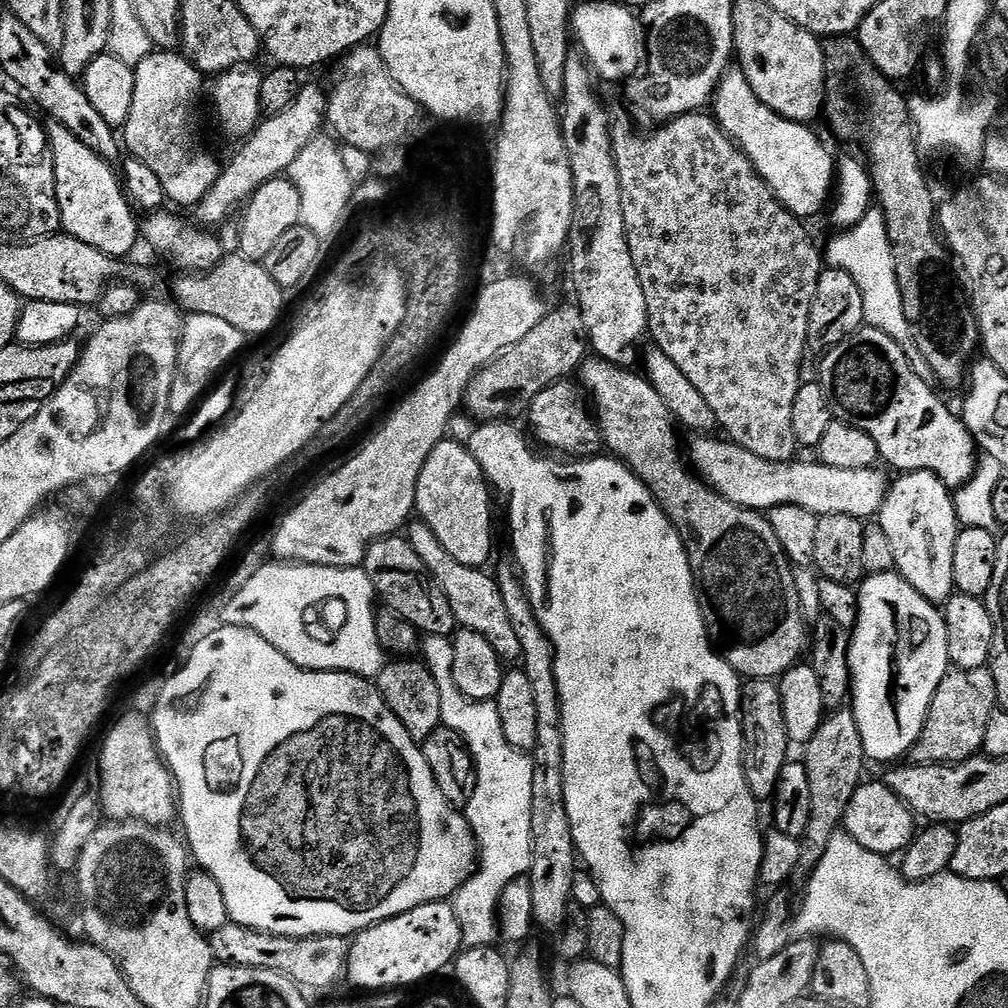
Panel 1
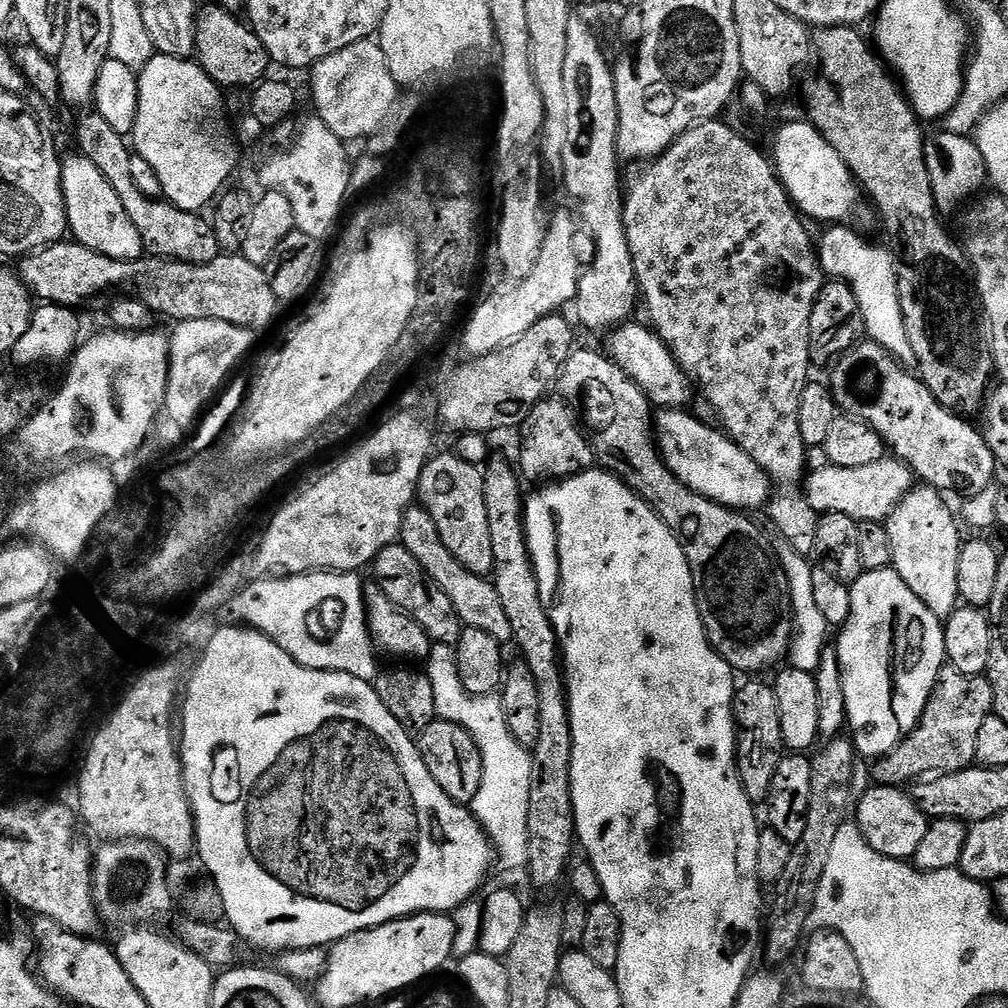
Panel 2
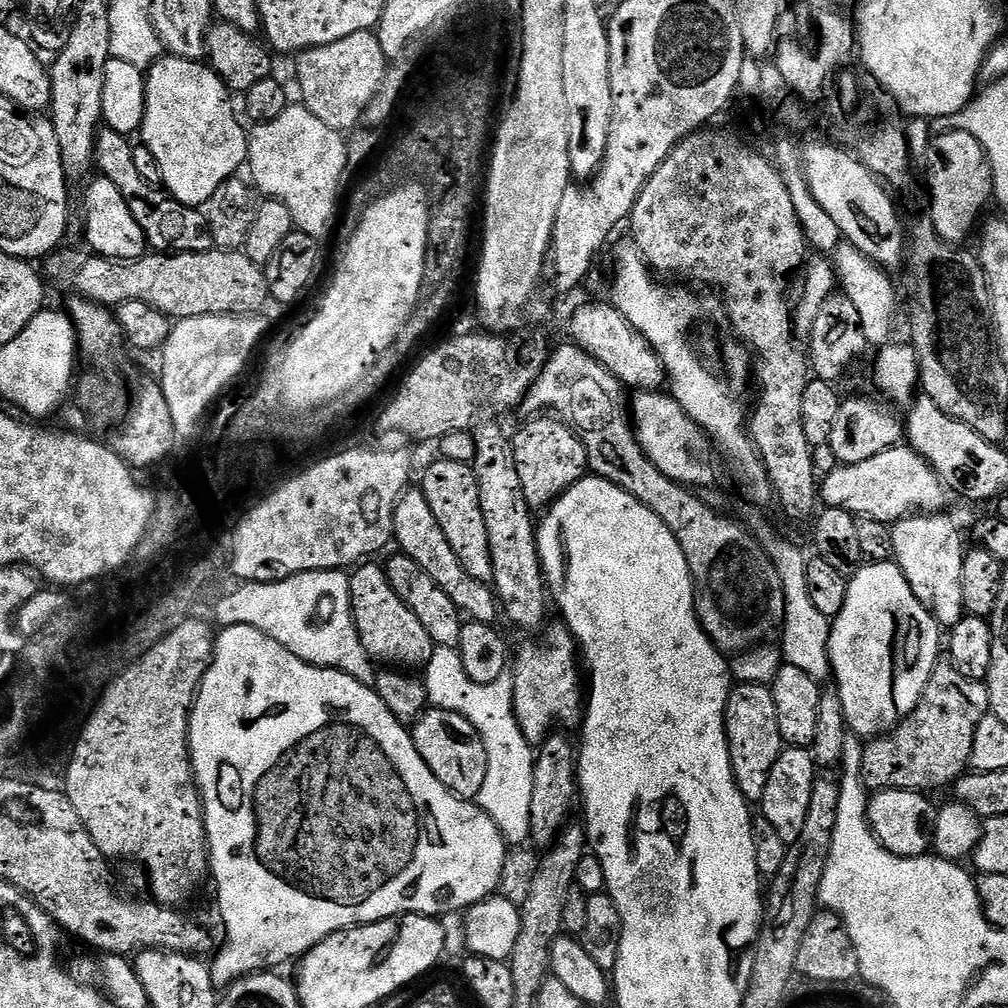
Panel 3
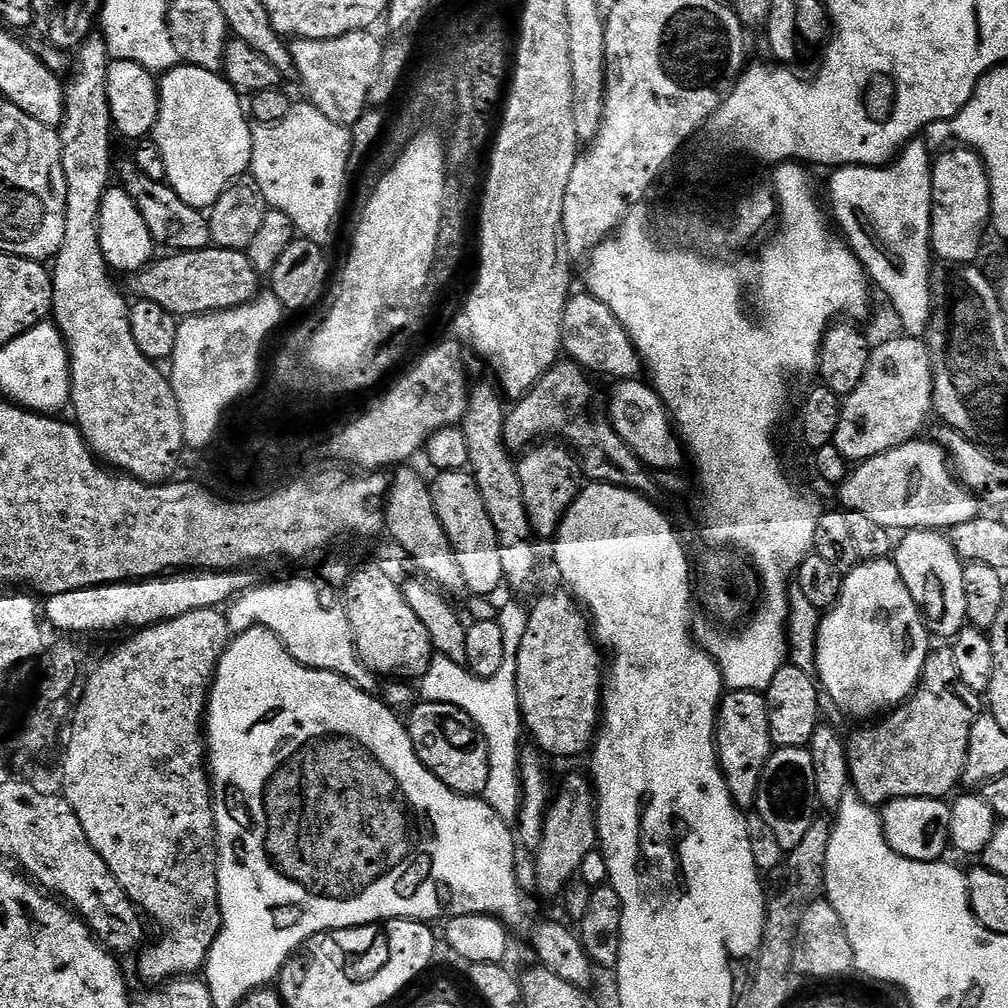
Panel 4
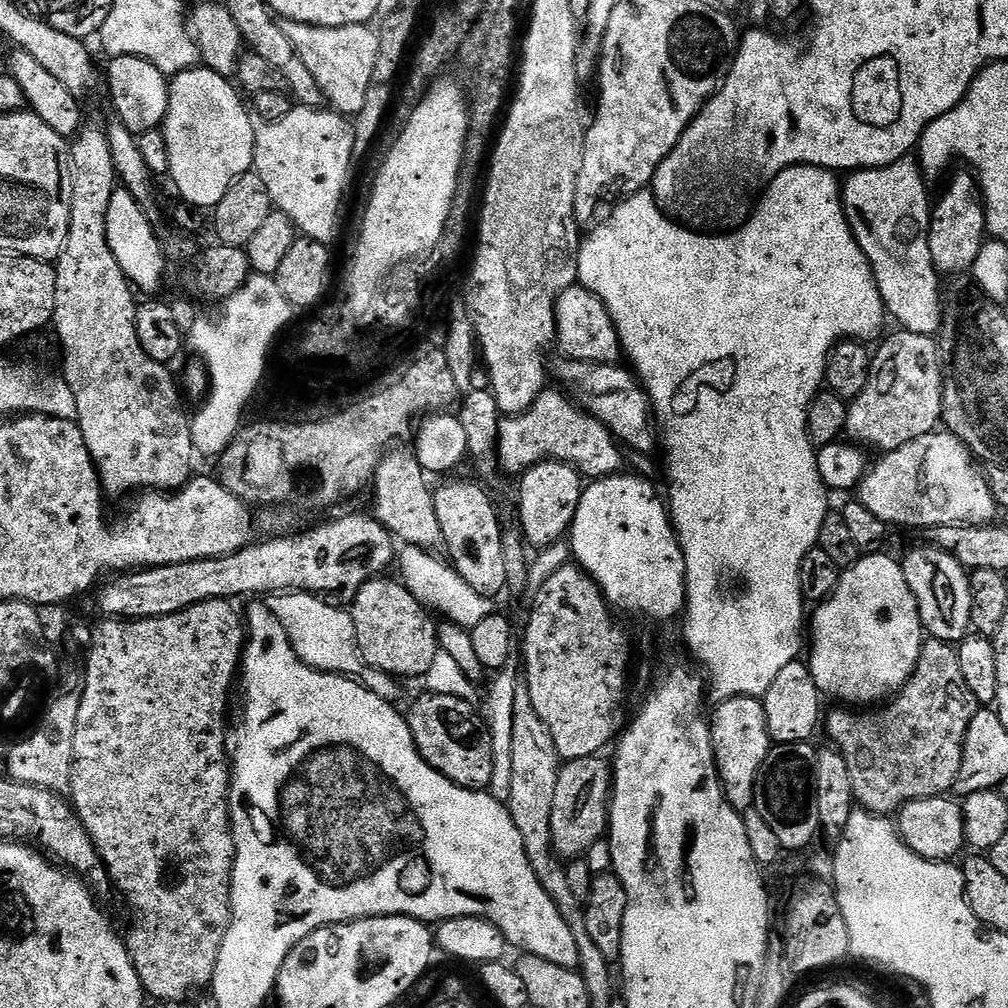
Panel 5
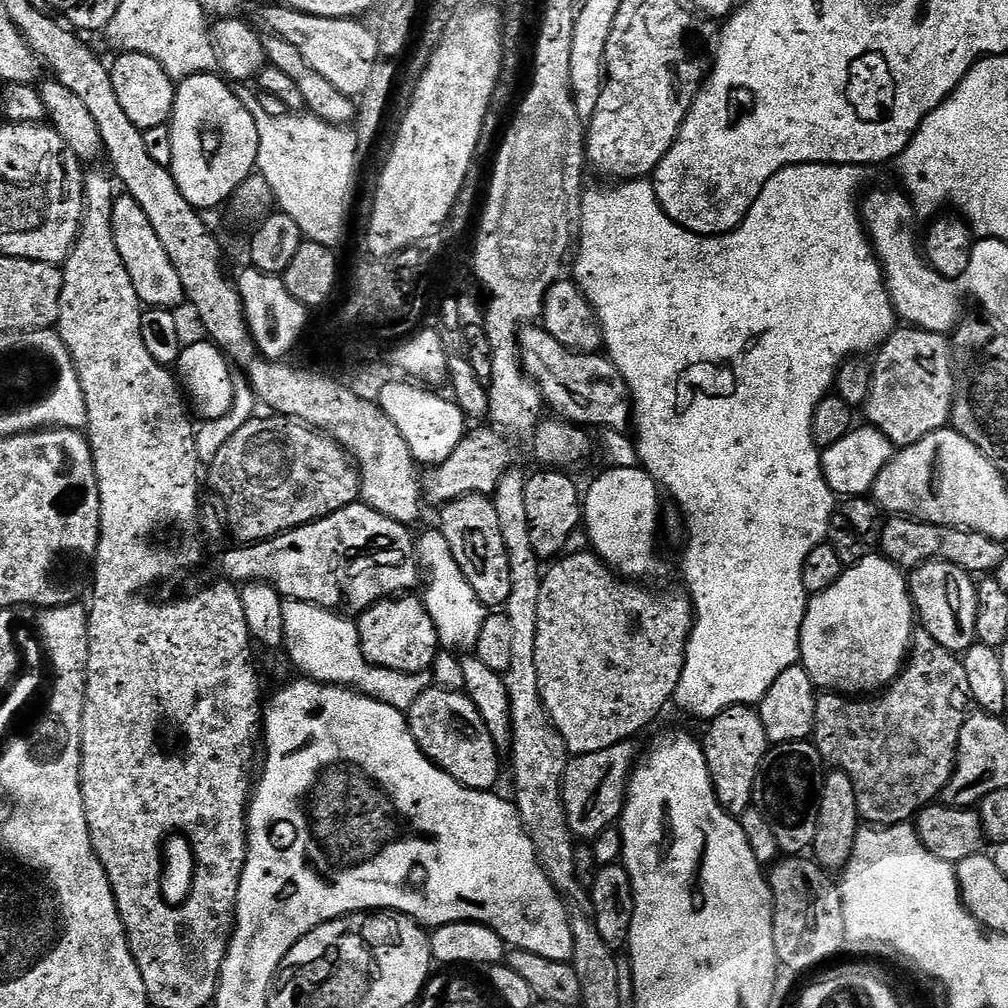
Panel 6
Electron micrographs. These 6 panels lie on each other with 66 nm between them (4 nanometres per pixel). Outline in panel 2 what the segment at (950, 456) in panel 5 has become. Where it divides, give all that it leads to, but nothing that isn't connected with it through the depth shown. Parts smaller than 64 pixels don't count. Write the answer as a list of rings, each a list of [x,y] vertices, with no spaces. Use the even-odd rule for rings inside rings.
[[[885,458],[870,462],[870,466],[853,468],[824,467],[812,472],[806,480],[808,505],[818,514],[846,514],[855,520],[887,521],[896,504],[914,487],[912,469],[902,460]]]

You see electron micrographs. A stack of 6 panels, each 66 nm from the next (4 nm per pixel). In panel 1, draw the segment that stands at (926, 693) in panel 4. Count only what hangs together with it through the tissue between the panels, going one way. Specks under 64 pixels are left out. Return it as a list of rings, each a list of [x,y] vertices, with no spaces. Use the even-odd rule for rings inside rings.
[[[988,668],[950,670],[930,702],[924,729],[910,753],[911,763],[960,764],[963,760],[971,760],[983,749],[986,722],[990,722],[990,714],[997,708],[994,678]]]

